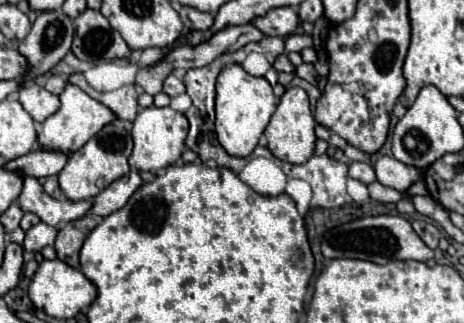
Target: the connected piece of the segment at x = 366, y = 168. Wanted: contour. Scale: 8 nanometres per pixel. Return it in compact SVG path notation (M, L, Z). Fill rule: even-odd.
M352 161L350 163L350 169L348 169L348 177L352 179L358 179L366 185L370 185L376 177L374 177L374 169L370 163L360 163L360 161Z

